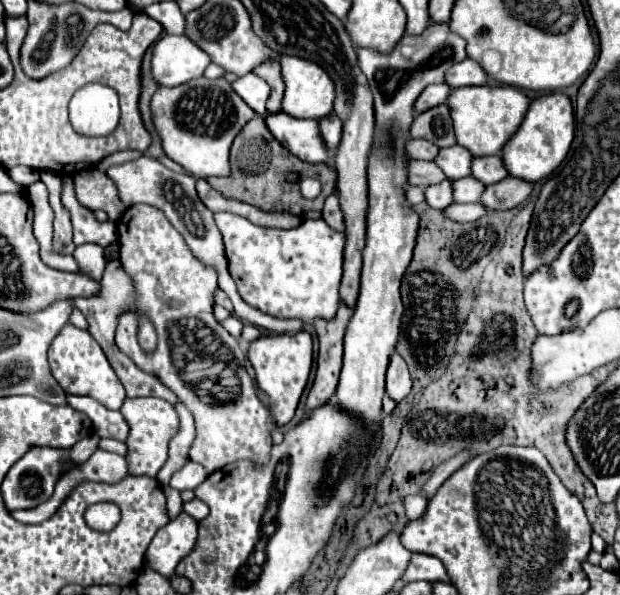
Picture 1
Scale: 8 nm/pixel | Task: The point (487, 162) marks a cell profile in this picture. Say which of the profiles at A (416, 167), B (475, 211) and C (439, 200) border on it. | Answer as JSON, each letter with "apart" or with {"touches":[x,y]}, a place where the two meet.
{"A":"apart","B":"apart","C":"apart"}

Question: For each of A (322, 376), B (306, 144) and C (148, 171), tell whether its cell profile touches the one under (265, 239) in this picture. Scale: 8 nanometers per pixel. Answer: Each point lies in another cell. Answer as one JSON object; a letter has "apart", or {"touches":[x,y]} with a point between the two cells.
{"A":{"touches":[326,319]},"B":"apart","C":{"touches":[222,240]}}

